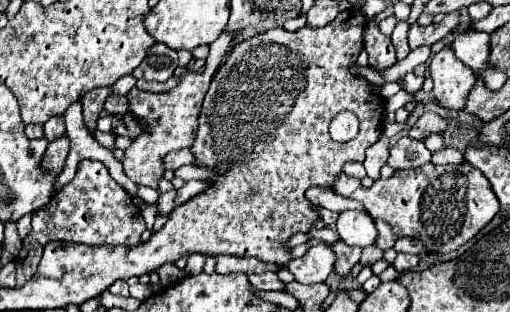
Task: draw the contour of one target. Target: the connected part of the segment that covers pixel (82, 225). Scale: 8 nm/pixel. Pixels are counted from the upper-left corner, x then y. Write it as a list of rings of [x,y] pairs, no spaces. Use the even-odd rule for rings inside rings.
[[[82,160],[78,164],[76,176],[72,178],[70,184],[66,184],[52,200],[50,204],[46,204],[46,208],[42,208],[42,212],[36,212],[32,216],[32,230],[28,234],[26,240],[22,240],[22,250],[18,254],[16,262],[16,286],[24,286],[36,272],[38,262],[42,258],[44,252],[44,244],[52,242],[52,240],[70,240],[70,242],[80,242],[80,244],[114,244],[114,246],[138,246],[140,244],[140,236],[146,230],[146,224],[140,216],[140,208],[134,206],[130,194],[112,180],[112,176],[108,174],[108,168],[102,162],[96,160]]]

